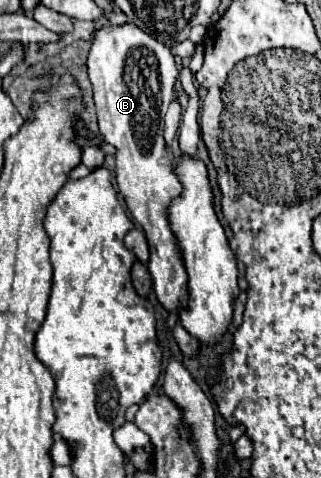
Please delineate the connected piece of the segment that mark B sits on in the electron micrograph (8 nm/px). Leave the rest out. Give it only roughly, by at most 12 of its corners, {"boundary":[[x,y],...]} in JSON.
{"boundary":[[132,23],[94,31],[88,77],[118,189],[168,313],[188,277],[166,209],[174,55]]}

